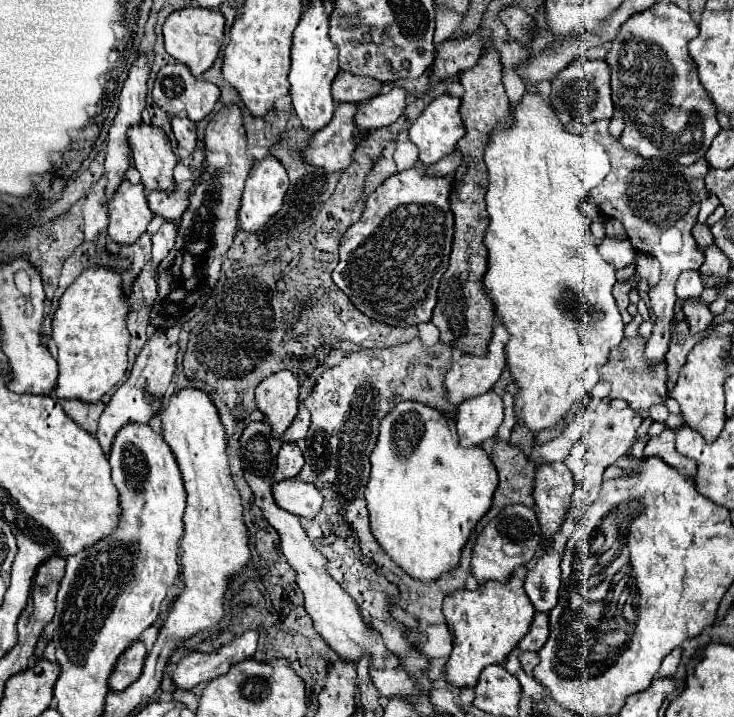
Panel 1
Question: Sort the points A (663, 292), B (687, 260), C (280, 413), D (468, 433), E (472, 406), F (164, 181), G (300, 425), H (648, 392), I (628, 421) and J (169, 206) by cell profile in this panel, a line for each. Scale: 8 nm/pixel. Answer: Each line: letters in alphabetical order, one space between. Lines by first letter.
A B
C
D E
F
G
H
I
J

